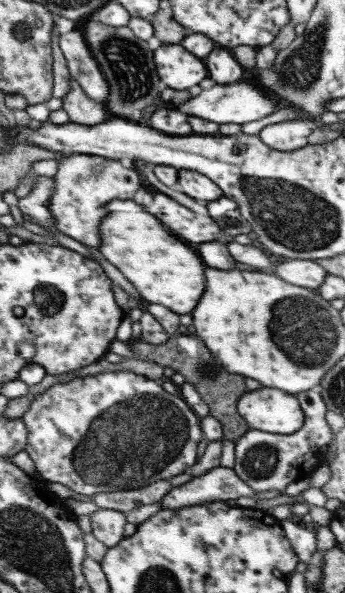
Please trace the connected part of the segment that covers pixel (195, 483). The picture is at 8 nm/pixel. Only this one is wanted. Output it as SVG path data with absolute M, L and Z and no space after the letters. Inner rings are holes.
M218 466L208 469L205 475L193 476L191 480L180 486L170 487L158 503L160 503L160 509L179 509L180 507L205 504L206 502L236 500L238 497L251 497L257 500L256 497L253 497L254 493L255 491L249 485L245 485L245 482L241 481L232 469Z

